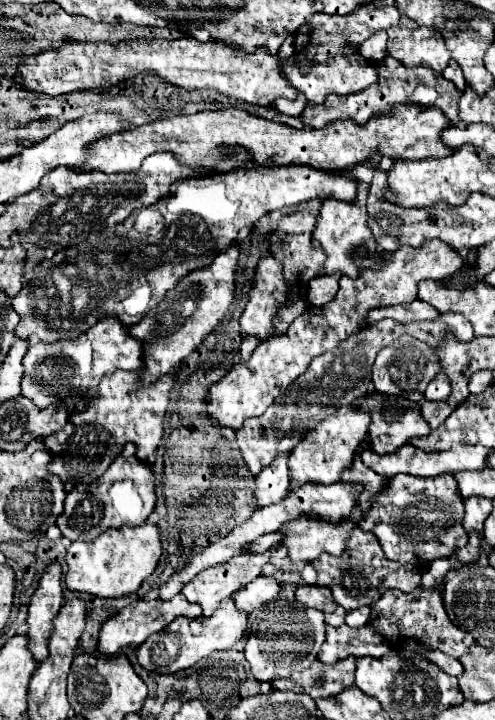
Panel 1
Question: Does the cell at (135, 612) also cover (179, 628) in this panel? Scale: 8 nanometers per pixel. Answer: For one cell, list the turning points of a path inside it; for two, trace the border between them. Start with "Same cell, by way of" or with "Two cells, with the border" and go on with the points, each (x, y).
Two cells, with the border (135, 649), (144, 643), (150, 635), (165, 629), (178, 617), (197, 619), (202, 616)

